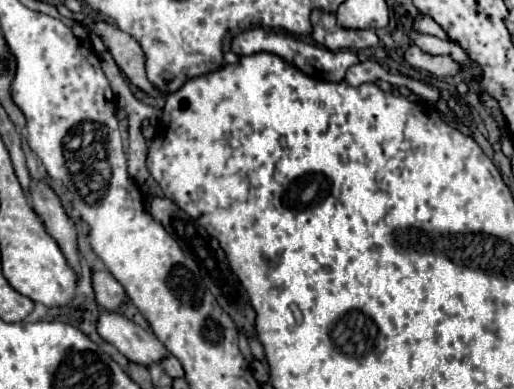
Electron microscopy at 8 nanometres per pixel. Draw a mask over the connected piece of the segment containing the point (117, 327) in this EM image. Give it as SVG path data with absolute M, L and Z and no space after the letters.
M101 309L97 333L133 363L151 365L165 355L163 343L151 331L135 325L119 313L105 313L105 309Z

